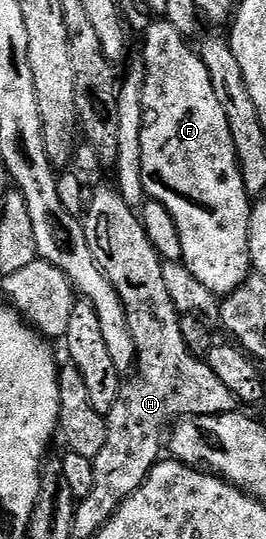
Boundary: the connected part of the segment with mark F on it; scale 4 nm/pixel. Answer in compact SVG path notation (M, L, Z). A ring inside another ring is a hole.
M164 18L152 21L144 30L140 57L145 66L142 107L149 121L142 129L140 140L143 172L140 183L168 213L174 217L178 242L182 245L181 261L204 287L214 295L225 296L250 277L250 249L248 248L249 215L240 216L240 208L249 207L249 198L236 148L233 146L232 123L216 92L214 76L206 68L199 53L188 46L189 41Z

